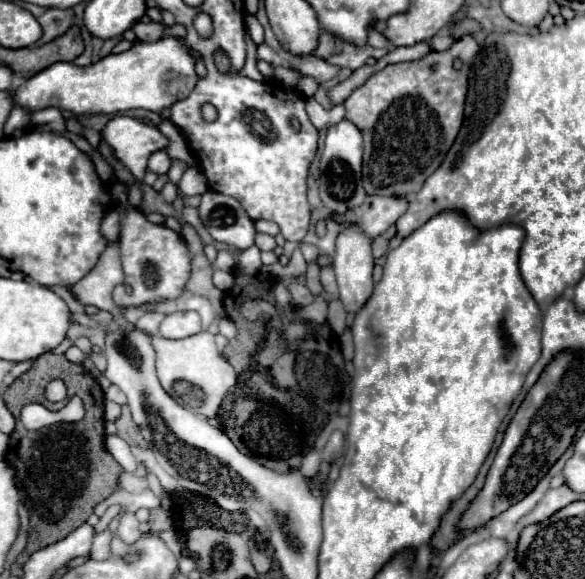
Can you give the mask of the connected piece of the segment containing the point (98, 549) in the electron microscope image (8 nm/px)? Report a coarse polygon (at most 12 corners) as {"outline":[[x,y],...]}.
{"outline":[[109,530],[95,534],[91,558],[105,560],[109,552],[111,534]]}

